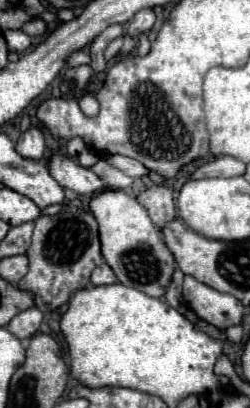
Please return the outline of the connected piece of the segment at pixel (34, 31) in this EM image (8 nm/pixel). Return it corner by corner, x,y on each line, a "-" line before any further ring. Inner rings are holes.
35,18
35,20
27,22
27,24
23,24
23,28
21,28
21,30
23,30
23,32
27,32
29,36
37,36
37,34
43,34
43,32
47,30
47,24
45,24
43,20

